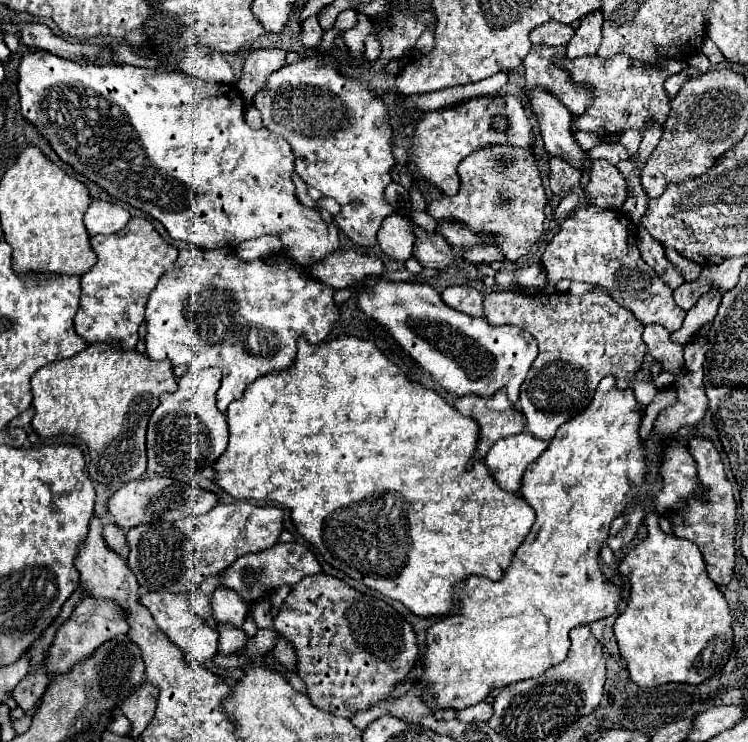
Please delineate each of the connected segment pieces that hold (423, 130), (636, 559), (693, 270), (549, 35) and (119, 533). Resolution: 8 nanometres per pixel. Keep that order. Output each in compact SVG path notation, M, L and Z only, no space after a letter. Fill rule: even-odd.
M486 95L468 99L466 103L428 111L416 125L412 145L410 145L410 173L414 177L414 189L418 189L418 183L422 179L434 187L438 187L444 195L456 195L458 193L458 163L468 157L468 153L494 145L494 143L510 143L514 147L532 147L534 135L530 127L530 119L522 111L522 103L514 95ZM504 115L510 123L504 131L498 131L492 127L494 117Z
M654 511L646 513L646 519L644 523L648 525L648 537L636 545L618 565L618 571L620 575L628 575L630 579L630 601L626 605L626 609L620 613L620 617L616 619L614 623L614 635L616 635L616 641L618 641L618 649L620 649L620 655L622 659L626 661L626 669L630 673L630 679L634 683L638 683L640 687L658 687L658 685L664 685L664 683L688 683L688 685L698 685L706 679L710 679L712 673L718 673L718 669L722 669L726 665L726 659L730 657L732 653L732 617L730 617L730 609L728 609L728 603L724 599L724 595L720 593L720 589L716 587L716 583L708 577L706 573L706 567L704 567L704 559L702 559L702 553L698 551L698 547L694 543L690 543L688 539L680 539L676 535L666 535L660 531L658 527L658 515Z
M666 249L666 257L680 269L680 273L684 275L686 281L694 281L694 279L698 279L698 275L700 275L700 271L702 271L700 265L694 265L694 263L690 263L688 259L682 259L682 257L680 257L678 253L674 253L672 249Z
M548 21L540 27L536 27L534 31L530 31L530 41L534 45L560 47L560 45L566 45L572 35L574 35L574 31L570 25L562 25L558 21Z
M114 523L106 525L104 531L102 531L102 537L106 539L108 547L112 551L116 551L118 555L124 555L124 559L128 557L128 543L126 543L126 537L124 537L124 531L120 527L116 527Z

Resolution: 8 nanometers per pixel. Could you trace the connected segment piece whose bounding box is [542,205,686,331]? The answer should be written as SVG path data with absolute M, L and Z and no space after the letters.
M593 205L579 207L573 213L561 224L552 243L548 243L548 251L542 253L542 265L550 277L550 287L545 287L544 293L555 292L554 283L560 279L594 283L606 289L618 305L632 311L644 325L658 323L668 331L678 331L686 311L674 303L672 289L642 261L636 247L636 225L624 213L612 213Z

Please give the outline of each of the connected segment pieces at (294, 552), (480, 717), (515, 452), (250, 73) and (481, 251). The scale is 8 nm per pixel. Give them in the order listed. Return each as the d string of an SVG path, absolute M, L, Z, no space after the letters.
M276 543L266 551L242 555L238 561L234 561L230 569L220 573L220 587L232 589L246 601L258 601L266 591L274 591L280 585L296 585L306 575L316 575L320 571L322 567L308 547L300 543Z
M482 701L482 703L476 703L474 707L470 709L462 709L462 711L456 711L456 717L460 721L466 721L466 723L478 723L478 721L488 721L490 715L494 713L492 705Z
M522 431L514 437L506 437L494 443L494 447L490 447L486 455L484 465L504 491L516 495L522 485L524 471L546 451L546 447L546 441Z
M258 49L248 55L242 69L242 77L236 83L246 105L250 105L256 91L264 87L268 75L284 65L284 59L286 51L282 49Z
M470 247L470 249L462 249L462 259L472 261L472 263L492 263L492 261L504 261L502 253L498 251L498 247Z

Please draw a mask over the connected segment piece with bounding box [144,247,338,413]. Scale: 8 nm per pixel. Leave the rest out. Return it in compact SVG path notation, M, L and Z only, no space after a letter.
M224 247L224 249L214 249L214 251L200 251L196 255L196 259L188 261L182 269L172 269L168 273L164 273L158 281L158 285L154 287L154 291L150 293L150 299L148 299L148 305L146 305L146 357L152 359L152 361L162 361L162 359L170 359L172 365L192 365L192 361L196 363L198 369L204 369L204 367L220 367L222 369L222 385L216 393L216 406L222 413L226 413L226 407L240 399L244 389L254 383L258 377L262 375L268 375L268 373L282 373L290 367L290 363L294 363L294 357L296 357L296 339L300 335L306 337L308 343L312 345L318 345L322 343L332 325L338 321L338 305L334 303L334 289L320 283L320 281L314 281L310 279L304 269L300 265L296 265L294 261L290 261L288 255L284 253L278 253L278 255L272 255L268 259L256 259L256 261L240 261L236 257L236 251L232 247Z

